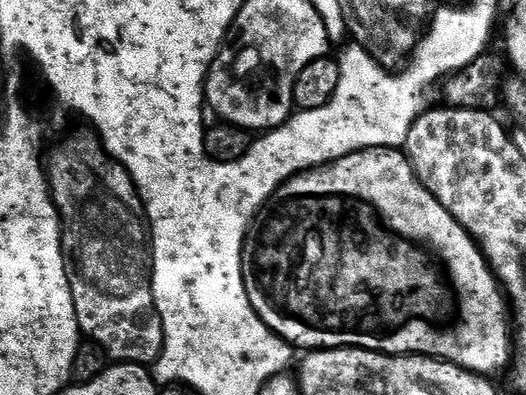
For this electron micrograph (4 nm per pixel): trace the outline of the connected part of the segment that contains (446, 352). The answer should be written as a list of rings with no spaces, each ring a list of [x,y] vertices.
[[[395,148],[366,149],[350,153],[322,168],[301,172],[282,184],[256,217],[245,243],[244,285],[262,322],[266,322],[269,330],[297,349],[365,348],[371,352],[385,352],[387,356],[431,356],[477,374],[493,374],[499,368],[507,369],[510,364],[504,357],[504,339],[510,335],[510,308],[497,277],[476,241],[417,178],[407,155]]]

